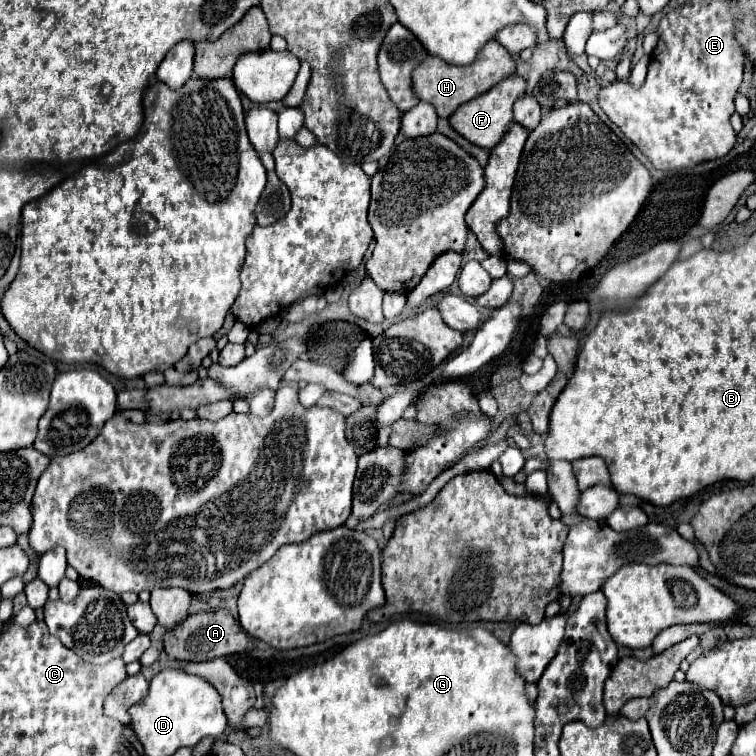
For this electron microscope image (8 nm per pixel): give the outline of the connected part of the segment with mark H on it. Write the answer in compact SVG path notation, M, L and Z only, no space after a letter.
M487 41L487 45L479 51L477 61L473 61L471 65L465 67L455 67L455 65L447 65L445 61L441 61L439 57L425 57L423 63L419 67L415 67L413 71L413 91L419 97L419 101L431 103L437 111L439 117L449 117L459 105L475 99L477 95L489 91L491 87L495 87L499 81L503 81L505 77L513 75L515 71L515 61L511 59L511 55L495 41Z

